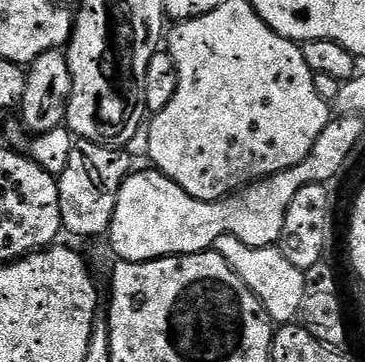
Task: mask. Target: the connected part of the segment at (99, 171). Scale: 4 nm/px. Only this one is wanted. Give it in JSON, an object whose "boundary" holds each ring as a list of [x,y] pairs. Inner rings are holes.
{"boundary":[[[77,140],[70,151],[69,163],[58,176],[63,232],[76,237],[101,237],[107,234],[114,219],[114,209],[124,180],[134,164],[124,149],[111,149],[98,143]]]}

